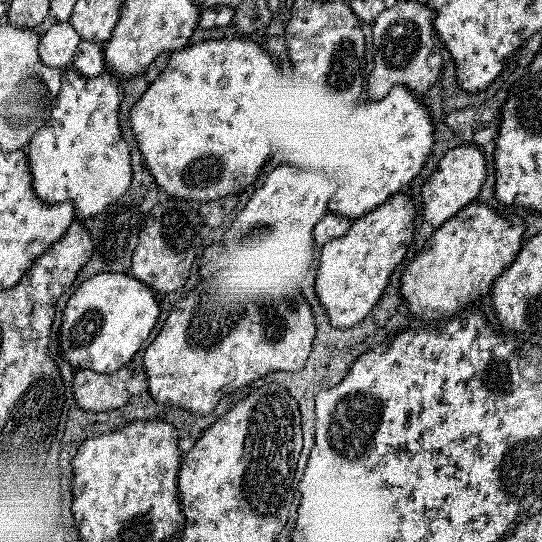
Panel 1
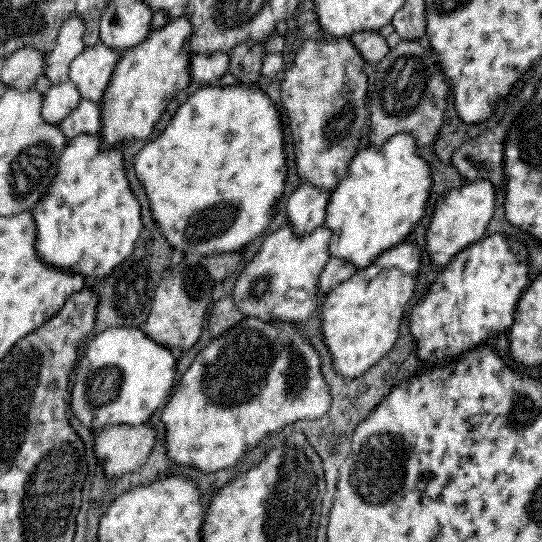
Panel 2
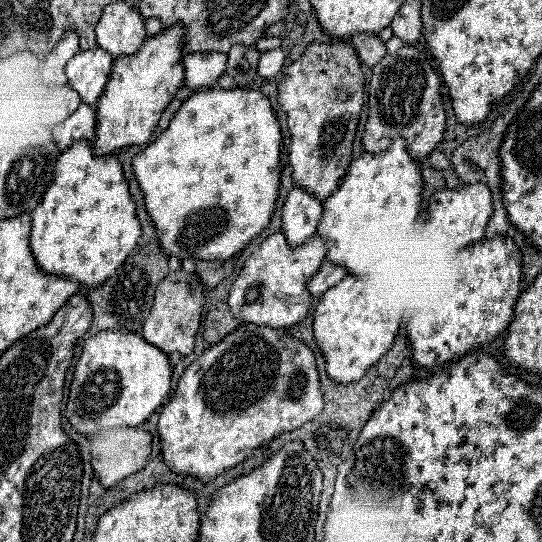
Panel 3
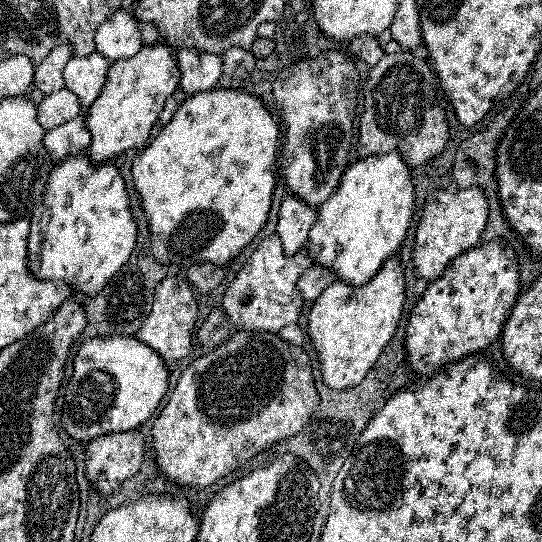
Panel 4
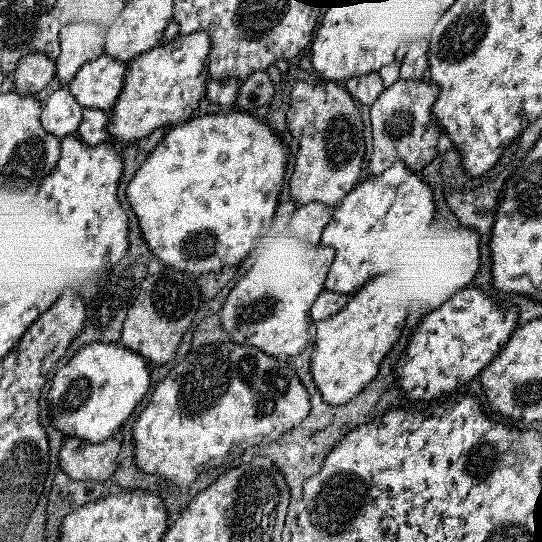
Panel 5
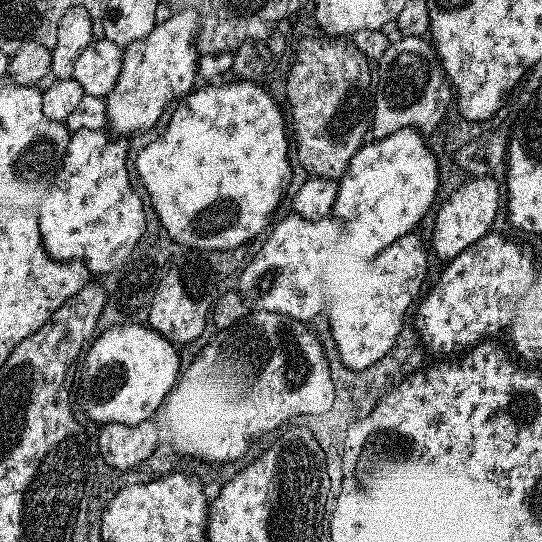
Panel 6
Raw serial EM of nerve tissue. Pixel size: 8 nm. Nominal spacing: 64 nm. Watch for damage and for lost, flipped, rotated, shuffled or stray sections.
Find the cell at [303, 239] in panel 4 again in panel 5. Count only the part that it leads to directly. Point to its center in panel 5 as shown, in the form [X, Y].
[307, 225]

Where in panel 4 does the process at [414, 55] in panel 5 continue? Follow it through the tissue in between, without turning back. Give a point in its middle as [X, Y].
[406, 29]

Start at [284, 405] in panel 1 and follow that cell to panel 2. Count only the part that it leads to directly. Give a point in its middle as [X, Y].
[258, 537]

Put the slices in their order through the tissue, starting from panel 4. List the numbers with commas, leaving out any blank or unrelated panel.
4, 3, 2, 6, 1, 5

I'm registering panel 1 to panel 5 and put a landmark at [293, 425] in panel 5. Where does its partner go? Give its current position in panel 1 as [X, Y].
[308, 345]

